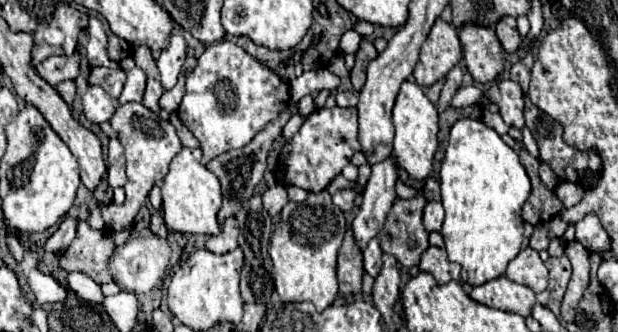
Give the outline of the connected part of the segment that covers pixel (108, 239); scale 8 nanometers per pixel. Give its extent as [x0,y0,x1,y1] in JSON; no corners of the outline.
[60,220,116,284]

